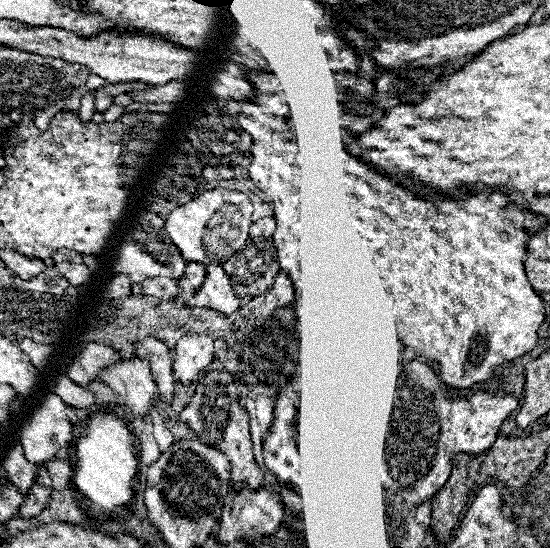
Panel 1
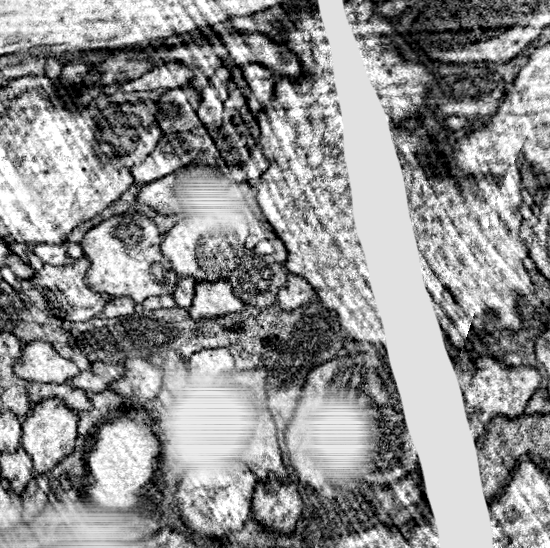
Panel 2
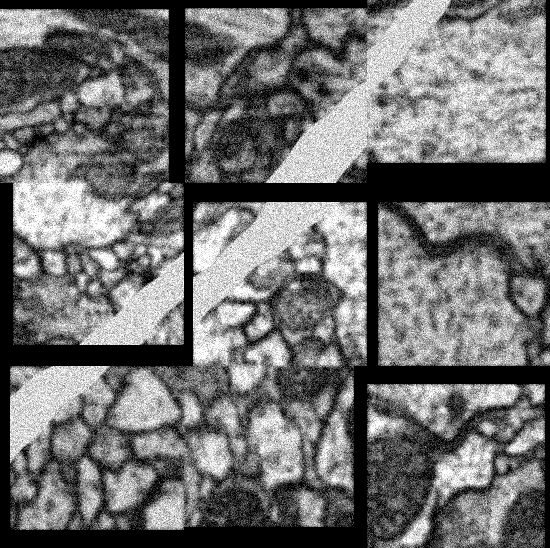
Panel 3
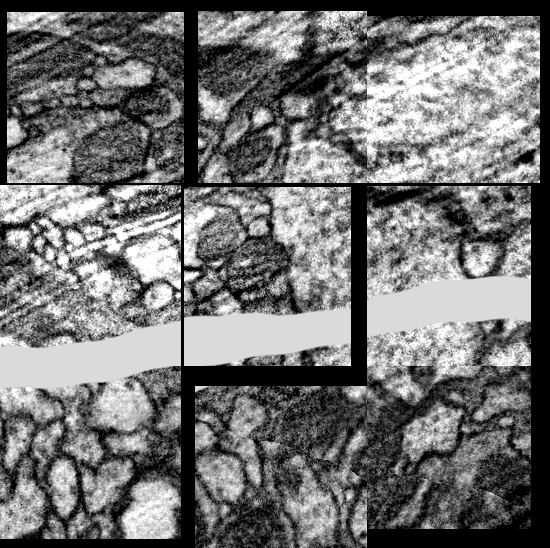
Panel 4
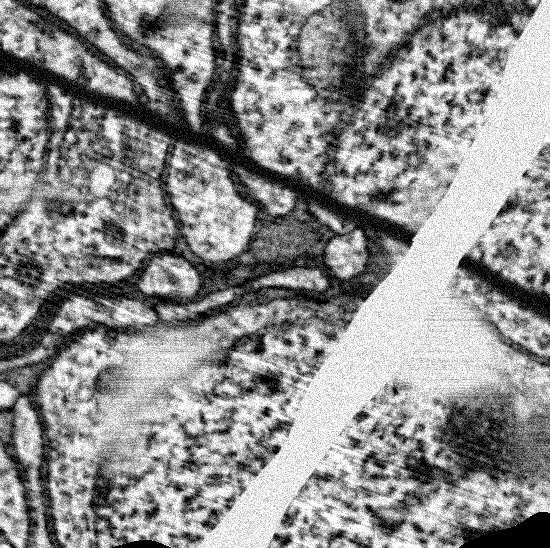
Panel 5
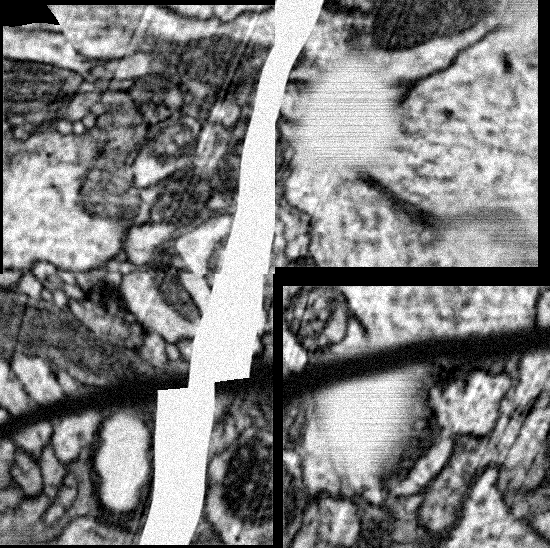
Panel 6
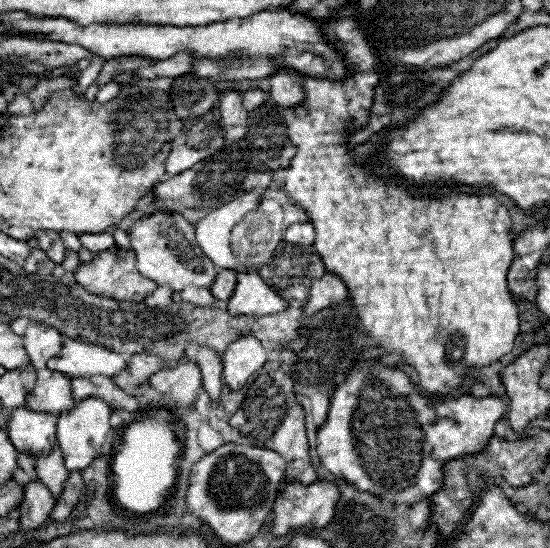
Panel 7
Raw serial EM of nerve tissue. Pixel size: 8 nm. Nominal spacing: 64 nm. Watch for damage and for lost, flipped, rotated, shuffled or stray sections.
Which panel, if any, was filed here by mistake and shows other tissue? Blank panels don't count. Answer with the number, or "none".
5

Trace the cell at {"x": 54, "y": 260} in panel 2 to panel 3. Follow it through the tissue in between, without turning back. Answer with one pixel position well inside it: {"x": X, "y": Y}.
{"x": 125, "y": 250}

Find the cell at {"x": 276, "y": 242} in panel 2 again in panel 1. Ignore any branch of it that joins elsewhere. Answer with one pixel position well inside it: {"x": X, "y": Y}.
{"x": 265, "y": 227}

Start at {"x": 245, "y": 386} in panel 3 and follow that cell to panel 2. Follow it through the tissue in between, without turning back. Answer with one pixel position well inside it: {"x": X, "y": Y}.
{"x": 205, "y": 367}

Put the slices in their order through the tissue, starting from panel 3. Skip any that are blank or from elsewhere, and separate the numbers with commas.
3, 4, 6, 1, 7, 2

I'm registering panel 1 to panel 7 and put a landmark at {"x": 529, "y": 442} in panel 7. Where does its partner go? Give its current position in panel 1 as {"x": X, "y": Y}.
{"x": 533, "y": 436}

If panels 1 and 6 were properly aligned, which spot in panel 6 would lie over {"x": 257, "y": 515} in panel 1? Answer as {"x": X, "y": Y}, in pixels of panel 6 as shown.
{"x": 337, "y": 521}

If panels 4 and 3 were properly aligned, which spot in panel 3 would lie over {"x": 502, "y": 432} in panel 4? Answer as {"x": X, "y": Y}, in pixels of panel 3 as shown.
{"x": 537, "y": 465}

